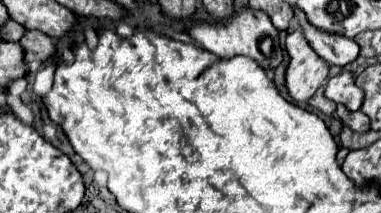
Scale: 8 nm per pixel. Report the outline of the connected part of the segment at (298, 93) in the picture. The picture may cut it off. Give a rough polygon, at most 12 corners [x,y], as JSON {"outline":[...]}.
{"outline":[[300,29],[286,37],[286,87],[308,101],[328,79],[330,65]]}

